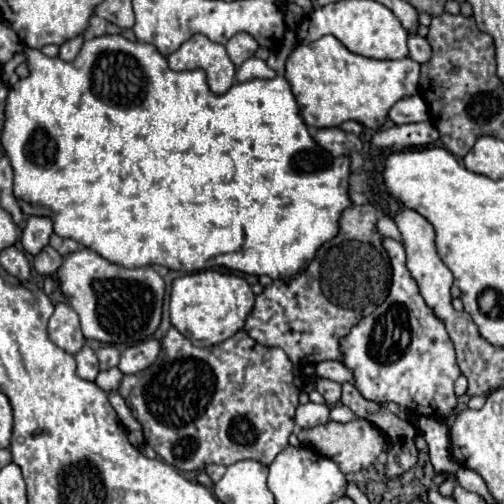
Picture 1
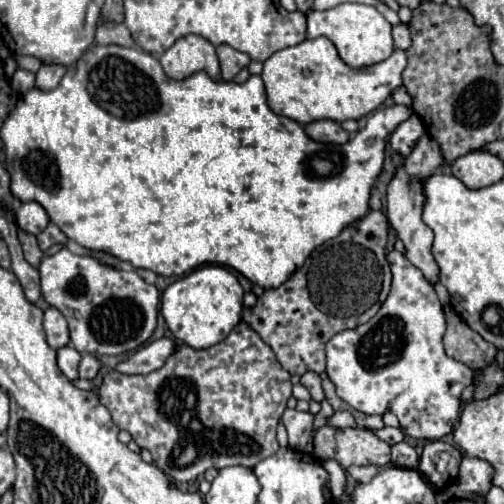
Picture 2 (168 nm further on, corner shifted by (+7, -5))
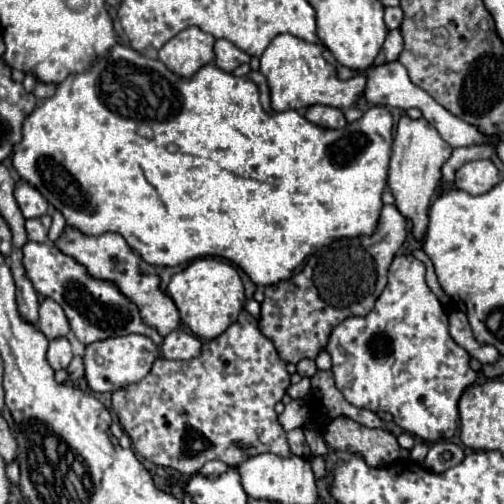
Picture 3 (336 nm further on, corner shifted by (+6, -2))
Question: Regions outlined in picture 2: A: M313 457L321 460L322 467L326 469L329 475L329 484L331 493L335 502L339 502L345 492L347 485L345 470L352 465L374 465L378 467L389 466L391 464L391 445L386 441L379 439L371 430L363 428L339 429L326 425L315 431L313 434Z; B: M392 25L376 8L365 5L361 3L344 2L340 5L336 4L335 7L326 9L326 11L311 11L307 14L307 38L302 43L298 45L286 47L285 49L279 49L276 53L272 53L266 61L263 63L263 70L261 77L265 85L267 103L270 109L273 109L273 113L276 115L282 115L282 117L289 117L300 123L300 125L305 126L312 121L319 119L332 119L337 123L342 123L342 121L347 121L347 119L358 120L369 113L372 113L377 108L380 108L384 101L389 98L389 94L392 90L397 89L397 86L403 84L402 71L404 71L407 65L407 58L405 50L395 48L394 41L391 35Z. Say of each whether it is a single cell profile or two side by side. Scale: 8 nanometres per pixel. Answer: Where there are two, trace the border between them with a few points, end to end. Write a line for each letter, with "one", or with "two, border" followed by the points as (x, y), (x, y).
A: two, border (321, 461), (326, 458), (333, 458), (345, 469)
B: two, border (306, 38), (325, 36), (337, 54), (353, 68), (367, 66), (386, 58), (394, 47)

